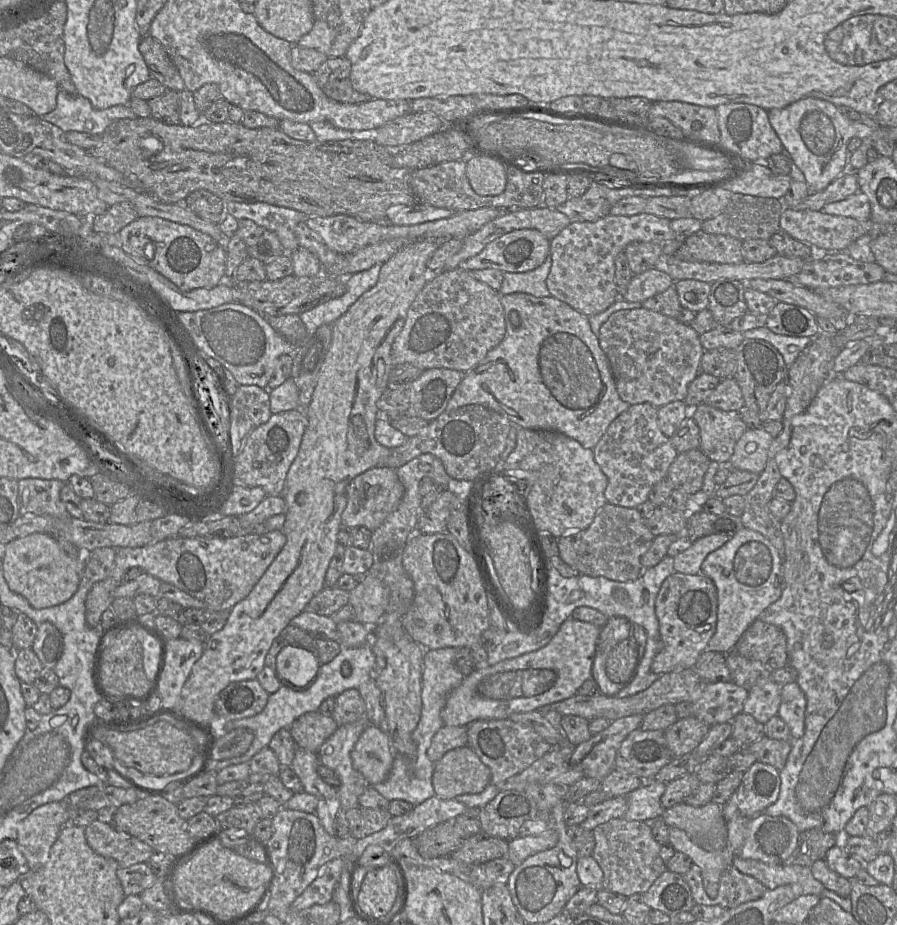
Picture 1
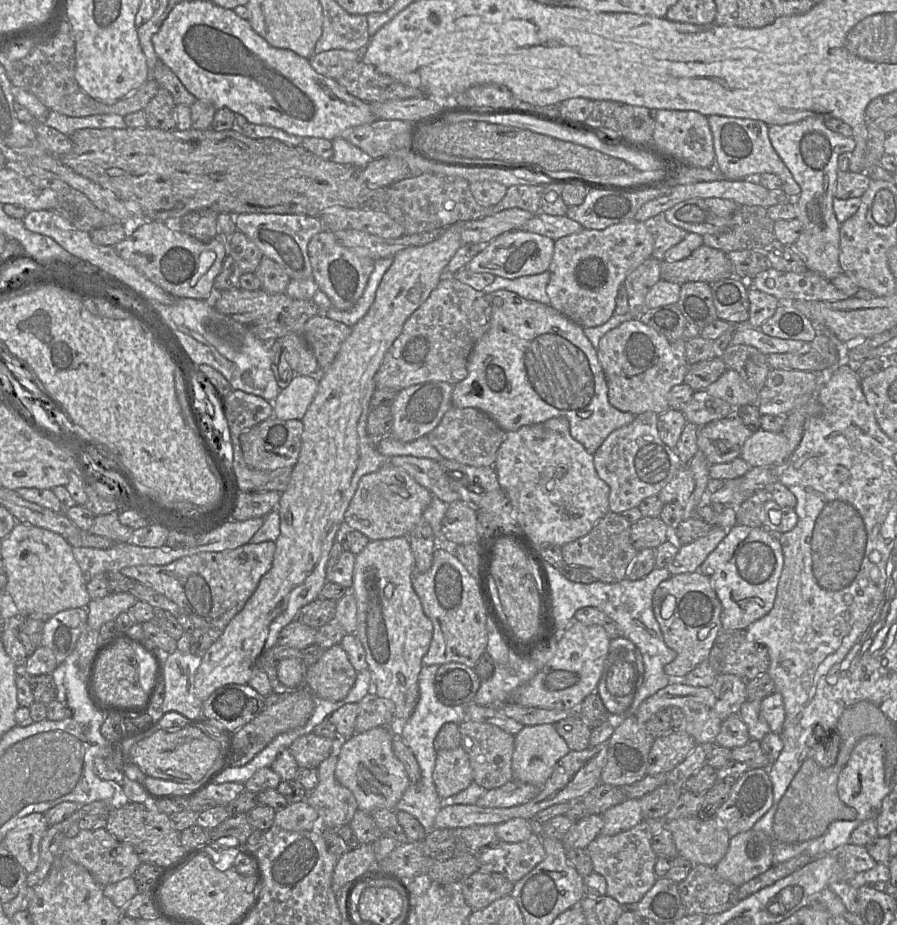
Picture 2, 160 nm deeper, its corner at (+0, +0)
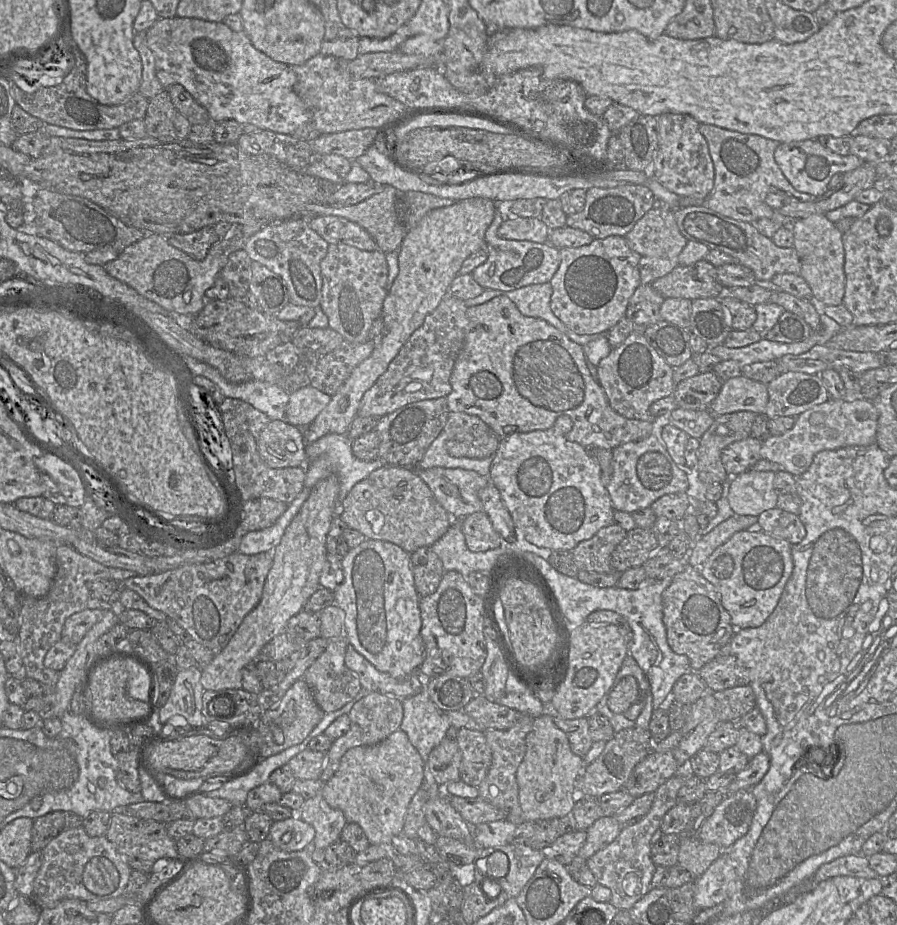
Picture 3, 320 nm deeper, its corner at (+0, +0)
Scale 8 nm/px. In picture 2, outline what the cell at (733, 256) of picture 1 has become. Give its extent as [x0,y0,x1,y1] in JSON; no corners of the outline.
[660,244,734,285]

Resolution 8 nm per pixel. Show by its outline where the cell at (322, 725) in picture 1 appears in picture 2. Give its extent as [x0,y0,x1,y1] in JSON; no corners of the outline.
[289,732,341,769]

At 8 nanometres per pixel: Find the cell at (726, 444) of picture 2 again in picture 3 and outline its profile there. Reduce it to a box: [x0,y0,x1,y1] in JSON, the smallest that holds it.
[721,437,762,477]

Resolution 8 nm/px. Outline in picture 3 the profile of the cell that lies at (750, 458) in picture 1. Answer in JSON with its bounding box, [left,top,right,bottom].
[761,396,878,477]

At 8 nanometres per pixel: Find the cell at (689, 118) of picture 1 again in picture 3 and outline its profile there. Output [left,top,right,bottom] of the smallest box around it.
[650,113,715,201]

